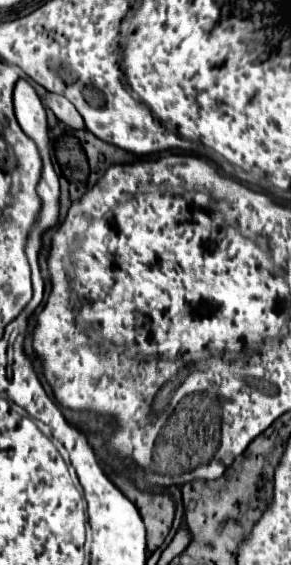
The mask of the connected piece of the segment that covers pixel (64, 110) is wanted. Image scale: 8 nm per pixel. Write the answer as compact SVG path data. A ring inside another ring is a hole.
M47 92L47 94L43 96L43 104L45 104L47 108L51 108L53 114L55 114L61 122L65 122L69 128L79 130L79 128L85 126L85 124L83 124L83 118L79 116L79 112L77 112L61 94Z

